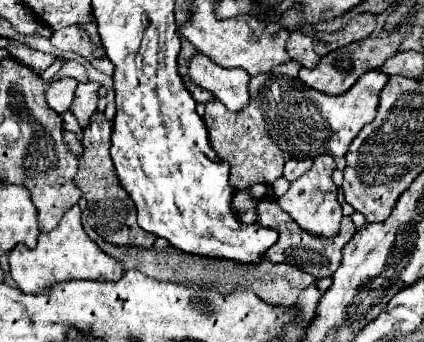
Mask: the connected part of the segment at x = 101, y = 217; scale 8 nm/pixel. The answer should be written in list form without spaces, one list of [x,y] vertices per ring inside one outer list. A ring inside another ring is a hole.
[[[95,112],[89,120],[89,124],[83,128],[83,138],[81,144],[85,148],[83,156],[79,158],[79,172],[75,176],[77,188],[83,192],[83,198],[87,200],[87,210],[89,210],[89,226],[95,228],[95,232],[107,240],[109,244],[115,246],[137,246],[137,248],[151,248],[157,236],[151,236],[139,228],[133,208],[133,200],[119,188],[119,178],[115,176],[115,166],[109,156],[109,146],[111,146],[111,132],[113,124],[111,120],[105,118],[103,112]]]

